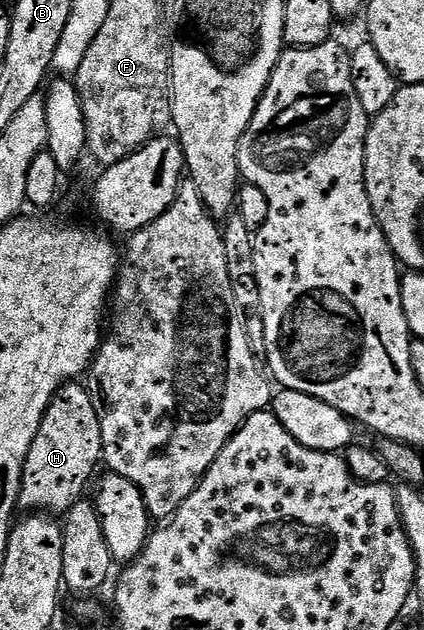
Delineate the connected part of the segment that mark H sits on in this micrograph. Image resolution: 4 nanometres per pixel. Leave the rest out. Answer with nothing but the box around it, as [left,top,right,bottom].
[18,382,102,514]

